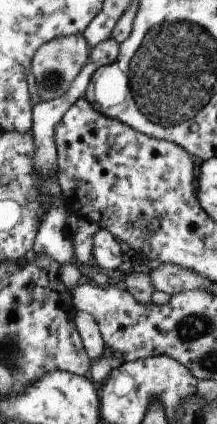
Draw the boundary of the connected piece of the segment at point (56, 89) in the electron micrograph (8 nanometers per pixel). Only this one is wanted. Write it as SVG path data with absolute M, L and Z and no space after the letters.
M83 34L58 37L42 45L31 65L31 71L36 78L37 95L41 102L46 102L65 95L77 74L90 59L91 47Z

